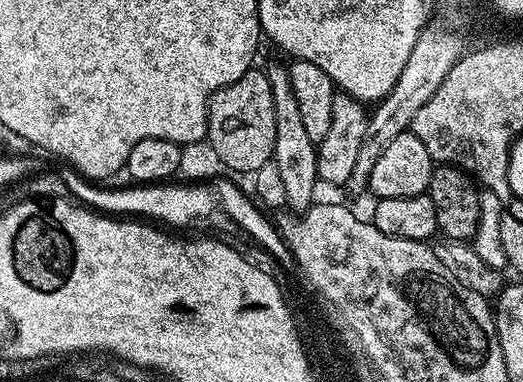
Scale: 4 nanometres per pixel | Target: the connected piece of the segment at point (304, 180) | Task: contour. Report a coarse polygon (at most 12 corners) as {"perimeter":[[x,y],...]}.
{"perimeter":[[266,66],[277,127],[274,161],[292,210],[316,200],[309,139],[288,66]]}

